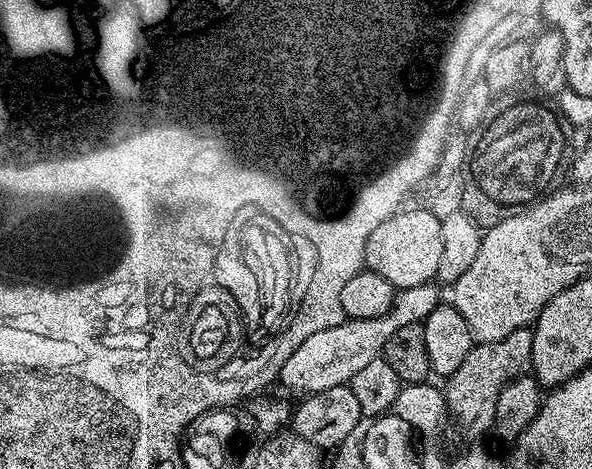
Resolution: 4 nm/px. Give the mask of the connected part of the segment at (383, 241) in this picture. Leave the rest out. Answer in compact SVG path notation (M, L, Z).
M414 206L399 210L391 218L379 222L365 243L365 264L368 271L383 274L394 289L410 288L430 283L439 270L439 257L443 254L442 219Z

